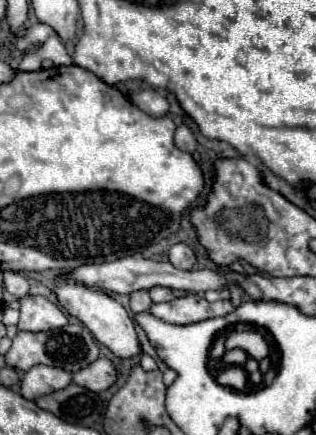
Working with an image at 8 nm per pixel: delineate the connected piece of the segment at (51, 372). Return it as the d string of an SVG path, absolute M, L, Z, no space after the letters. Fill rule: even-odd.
M36 365L32 367L24 379L22 379L22 397L36 401L42 395L48 395L52 391L60 391L66 385L72 383L72 375L64 369L58 367L46 367L46 365Z

